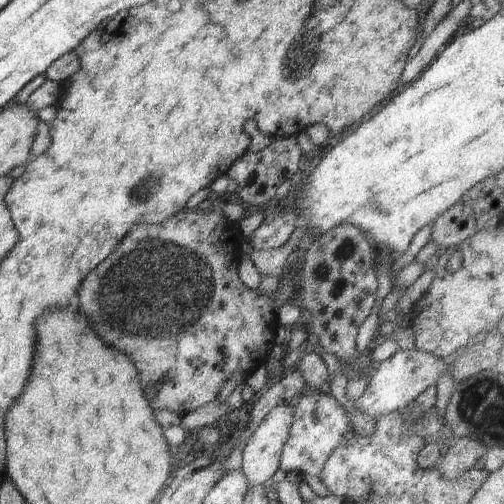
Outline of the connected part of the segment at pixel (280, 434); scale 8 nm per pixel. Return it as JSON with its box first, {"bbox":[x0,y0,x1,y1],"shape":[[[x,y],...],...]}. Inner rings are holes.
{"bbox":[241,403,293,488],"shape":[[[284,403],[275,406],[266,416],[264,420],[257,426],[256,430],[250,436],[248,444],[243,448],[241,472],[244,474],[247,488],[255,488],[256,486],[264,486],[268,481],[271,481],[272,476],[279,470],[281,454],[288,440],[288,432],[293,421],[293,406],[292,404],[285,405]]]}

